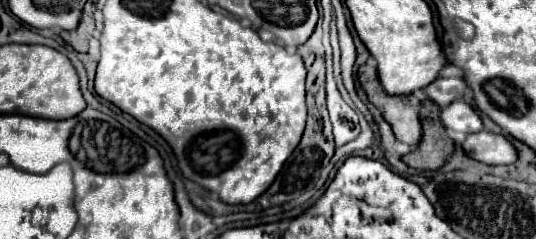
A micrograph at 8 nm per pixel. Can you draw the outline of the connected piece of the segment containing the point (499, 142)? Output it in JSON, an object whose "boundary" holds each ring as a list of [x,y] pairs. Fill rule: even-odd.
{"boundary":[[[476,132],[476,134],[470,134],[462,146],[470,158],[484,164],[504,166],[504,164],[514,164],[518,160],[518,150],[514,148],[514,144],[500,134]]]}

